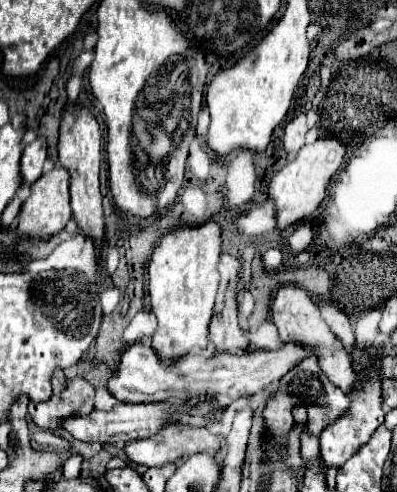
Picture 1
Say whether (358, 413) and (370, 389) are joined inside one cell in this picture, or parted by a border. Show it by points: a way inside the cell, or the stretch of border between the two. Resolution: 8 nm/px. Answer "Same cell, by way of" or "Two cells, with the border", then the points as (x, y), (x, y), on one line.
Same cell, by way of (363, 411)

